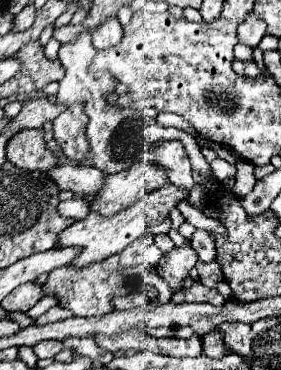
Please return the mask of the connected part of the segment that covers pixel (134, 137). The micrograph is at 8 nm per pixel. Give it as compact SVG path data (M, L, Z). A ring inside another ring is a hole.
M81 34L81 38L77 38L77 42L69 42L69 44L61 46L61 50L59 50L59 60L65 66L65 76L59 82L57 102L63 104L63 106L69 106L73 102L81 102L85 106L85 114L89 116L87 138L91 142L91 156L85 164L95 166L99 170L119 172L119 170L125 170L125 168L133 166L135 162L139 162L141 160L139 156L143 152L151 150L153 144L177 138L183 144L190 159L195 183L201 185L208 199L211 198L212 193L215 191L214 184L219 183L219 181L214 177L210 164L202 155L196 142L196 136L183 132L183 130L177 130L177 128L159 128L151 118L143 116L137 110L111 106L105 96L109 92L113 92L113 86L117 84L117 80L109 72L89 72L87 70L87 66L91 64L95 54L97 54L97 50L91 44L91 34ZM205 179L212 182L211 187L205 186Z

